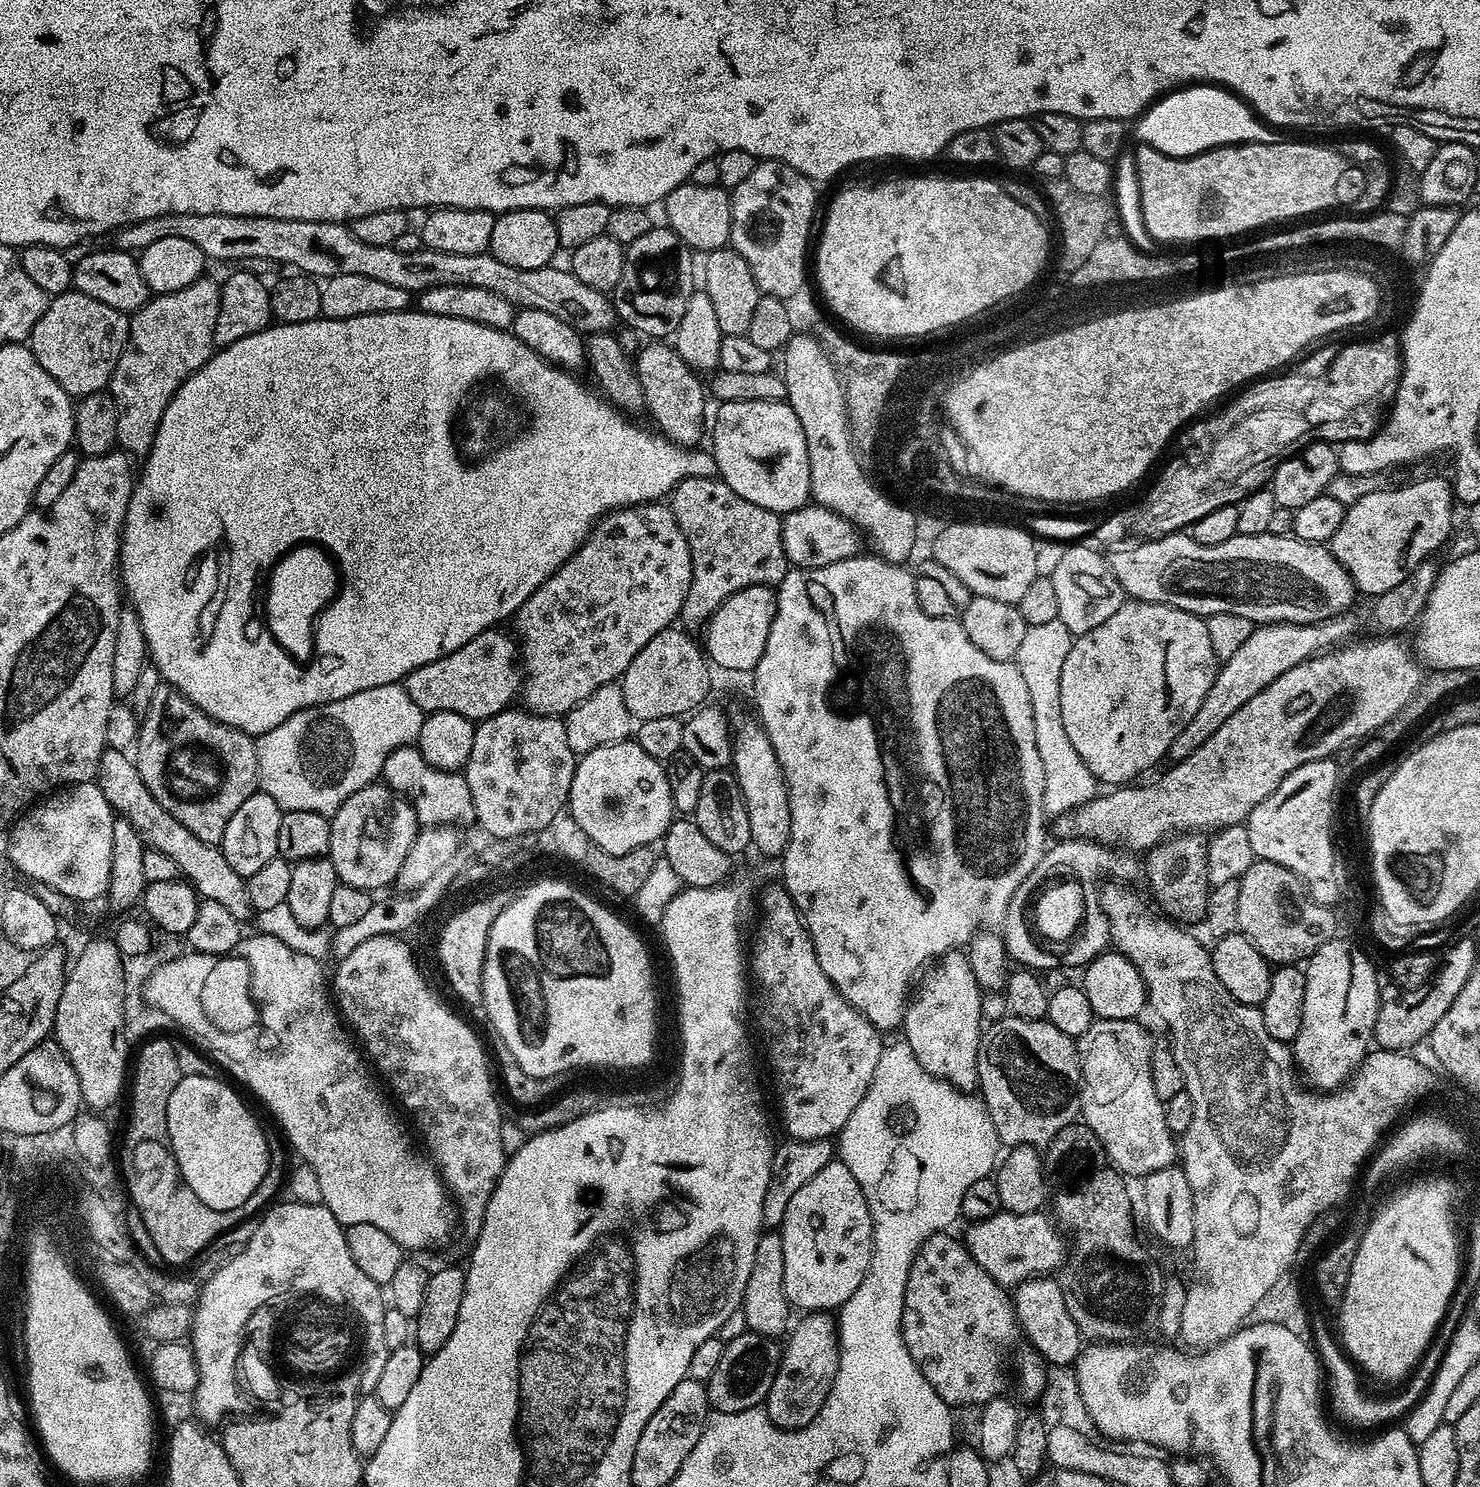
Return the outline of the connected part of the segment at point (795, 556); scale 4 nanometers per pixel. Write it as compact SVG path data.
M809 502L803 508L783 513L782 550L786 550L786 558L793 568L817 568L830 566L834 562L842 562L857 555L861 551L862 533L859 528L846 518L834 514L834 510L823 508L815 502Z

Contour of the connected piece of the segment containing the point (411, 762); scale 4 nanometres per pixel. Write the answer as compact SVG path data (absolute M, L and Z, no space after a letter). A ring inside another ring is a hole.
M415 746L394 750L390 758L386 758L382 780L412 805L412 812L421 825L461 826L473 823L476 811L466 778L460 772L443 772L430 766Z

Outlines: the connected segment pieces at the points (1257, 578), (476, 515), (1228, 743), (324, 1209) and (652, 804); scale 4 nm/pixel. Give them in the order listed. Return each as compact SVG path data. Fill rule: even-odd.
M1268 531L1257 536L1237 534L1226 542L1218 542L1218 546L1202 546L1186 534L1173 534L1140 542L1144 544L1138 543L1133 543L1133 548L1117 547L1113 551L1116 553L1107 557L1108 565L1118 578L1125 597L1145 600L1151 604L1174 606L1178 610L1193 612L1201 618L1214 614L1234 614L1251 620L1256 626L1317 624L1326 618L1341 616L1358 599L1356 584L1338 562L1338 558L1334 558L1331 547L1302 542L1294 535L1275 536Z
M405 310L403 312L387 312L386 314L362 314L345 320L325 320L317 318L297 324L273 323L264 328L258 334L250 334L246 338L238 338L238 342L228 344L224 348L213 351L210 359L203 364L197 372L190 374L182 382L182 386L174 394L174 398L166 406L162 414L162 422L158 422L158 434L154 434L154 442L147 456L143 457L144 469L139 469L132 486L132 497L126 510L124 519L124 530L120 534L120 562L118 565L118 579L122 585L123 595L127 603L138 614L138 622L142 622L142 634L146 636L146 646L151 663L160 672L163 683L172 685L183 694L187 700L194 702L207 716L222 722L231 728L242 730L246 735L253 738L274 730L274 726L282 726L286 718L290 718L295 712L301 712L312 708L316 704L326 702L338 702L338 698L350 698L350 694L358 694L362 690L370 690L374 686L386 686L403 681L405 676L410 675L418 666L426 666L434 662L440 656L450 654L470 638L478 634L495 629L504 619L515 617L520 607L560 569L584 545L588 535L592 533L593 527L601 516L608 512L615 512L617 508L630 508L633 504L647 504L661 499L663 494L671 493L677 484L681 484L688 476L712 476L714 472L714 461L711 451L700 452L699 447L684 448L676 444L659 431L651 432L640 424L631 424L629 417L615 404L602 398L599 391L591 392L580 380L575 380L571 371L565 370L549 360L543 360L538 353L526 346L518 337L513 336L511 331L503 328L491 328L482 326L478 322L466 322L462 318L450 318L449 316L435 316L426 314L419 310ZM296 540L324 540L324 544L332 544L336 552L340 552L340 560L344 560L344 572L348 572L348 588L344 588L344 600L324 616L324 640L320 640L320 660L316 660L316 668L308 668L308 672L296 672L284 656L280 656L280 648L268 640L268 632L264 632L264 624L260 624L260 580L264 580L264 572L268 572L268 564L288 548L288 544L296 544Z
M1380 634L1375 638L1377 640L1364 640L1361 644L1345 643L1286 670L1286 674L1274 678L1270 686L1254 694L1250 702L1234 710L1234 714L1230 714L1230 718L1226 718L1226 722L1222 722L1222 726L1218 726L1218 730L1214 730L1194 754L1175 761L1171 765L1173 768L1166 769L1157 780L1105 791L1108 792L1105 796L1097 794L1071 812L1058 816L1054 822L1057 837L1094 840L1120 850L1147 850L1182 832L1208 834L1226 826L1244 824L1254 806L1270 798L1286 774L1298 770L1298 766L1306 766L1306 762L1335 757L1353 742L1379 733L1382 725L1393 720L1398 710L1410 702L1422 679L1422 668L1413 649L1409 645L1407 648L1396 634Z
M302 1202L283 1203L273 1203L259 1217L254 1238L246 1242L242 1254L234 1254L234 1258L230 1258L230 1262L226 1262L226 1266L222 1266L218 1274L203 1281L200 1295L194 1305L190 1333L190 1347L197 1362L197 1386L194 1396L232 1396L232 1392L236 1392L236 1388L232 1388L232 1360L242 1360L236 1348L245 1339L244 1327L247 1324L249 1327L260 1306L276 1294L288 1292L288 1288L296 1288L296 1292L300 1292L300 1288L308 1288L308 1292L324 1292L324 1296L332 1296L332 1300L348 1300L348 1304L352 1304L352 1308L356 1308L356 1312L364 1316L364 1324L368 1327L368 1360L359 1369L359 1391L364 1394L376 1391L378 1378L382 1375L390 1351L386 1346L385 1332L380 1332L380 1307L386 1304L385 1293L381 1285L374 1283L371 1278L366 1278L366 1274L362 1274L360 1267L354 1263L350 1246L346 1246L345 1225L336 1221L334 1214L324 1203L314 1206L306 1206Z
M632 738L617 744L598 746L598 750L590 750L577 759L566 808L595 847L615 856L626 854L635 848L655 845L668 831L674 819L665 765L650 758L650 754L646 754L646 750L642 750L642 746L638 746Z

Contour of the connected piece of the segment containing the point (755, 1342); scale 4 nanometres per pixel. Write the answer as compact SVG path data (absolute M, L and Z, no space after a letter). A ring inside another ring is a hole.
M741 1331L741 1336L730 1339L724 1345L722 1362L718 1362L718 1370L706 1381L708 1403L717 1412L741 1412L751 1408L759 1408L765 1403L770 1394L770 1386L774 1386L774 1378L778 1374L782 1348L773 1337L763 1336L757 1332Z

